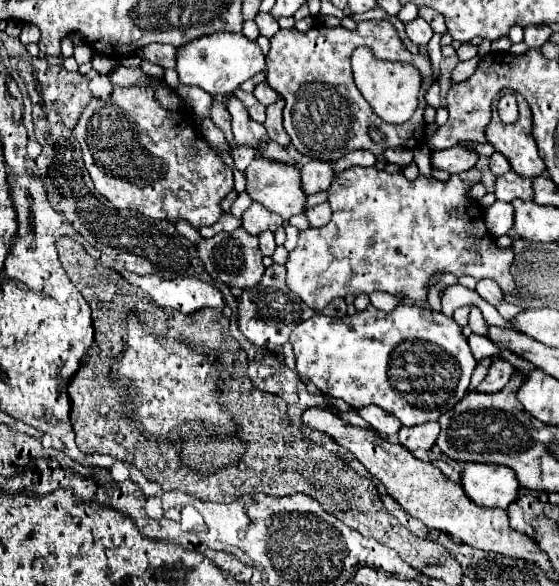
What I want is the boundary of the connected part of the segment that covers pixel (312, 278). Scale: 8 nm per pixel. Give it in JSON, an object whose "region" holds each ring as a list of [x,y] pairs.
{"region":[[[352,166],[344,170],[338,178],[334,178],[328,190],[328,202],[332,206],[330,224],[300,232],[298,246],[288,256],[288,288],[298,294],[310,308],[316,310],[324,308],[336,296],[358,296],[362,292],[372,294],[376,290],[388,292],[392,296],[404,294],[412,300],[426,300],[426,290],[434,272],[452,272],[456,276],[470,274],[476,280],[492,278],[500,284],[502,292],[512,292],[512,248],[500,250],[494,244],[492,236],[486,232],[482,208],[478,208],[478,202],[466,198],[466,192],[474,182],[480,182],[480,172],[474,168],[450,176],[448,182],[426,176],[418,176],[416,180],[408,182],[402,174],[392,176],[384,170],[362,166]]]}

